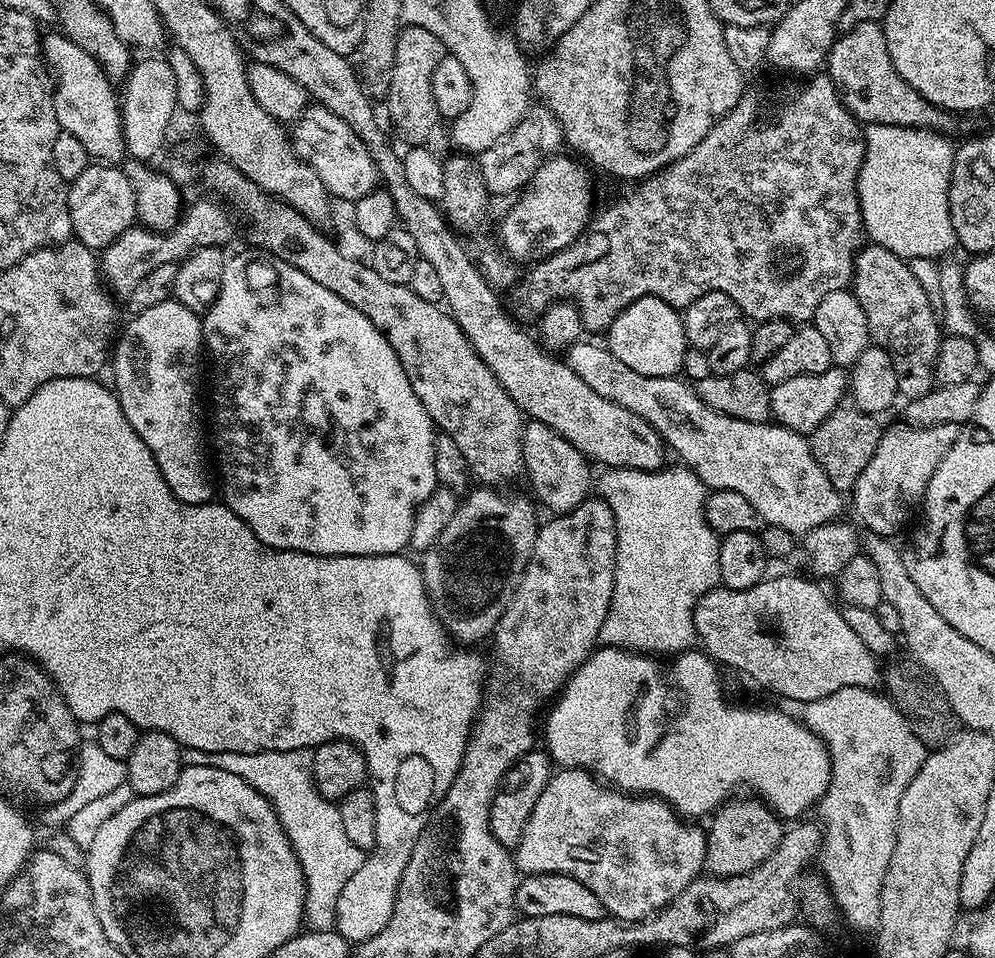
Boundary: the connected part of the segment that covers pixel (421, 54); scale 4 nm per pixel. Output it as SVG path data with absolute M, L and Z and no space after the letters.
M413 24L401 27L398 46L394 54L394 74L390 78L388 95L388 116L396 127L396 132L408 146L427 145L436 124L441 123L438 110L434 106L434 94L430 90L430 78L434 74L434 66L442 62L445 56L444 44L430 30L422 30L422 26Z

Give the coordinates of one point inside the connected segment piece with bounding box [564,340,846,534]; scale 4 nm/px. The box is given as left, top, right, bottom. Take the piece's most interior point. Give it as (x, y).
(773, 467)

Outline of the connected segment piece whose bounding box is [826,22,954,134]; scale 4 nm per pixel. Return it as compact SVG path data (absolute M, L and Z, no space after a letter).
M862 22L858 26L841 31L828 51L826 61L826 75L834 82L840 101L851 110L852 115L865 125L885 124L886 126L906 126L907 128L931 128L933 132L951 133L953 113L944 111L943 108L934 106L914 90L894 70L894 62L890 62L890 54L886 50L884 29L877 22Z

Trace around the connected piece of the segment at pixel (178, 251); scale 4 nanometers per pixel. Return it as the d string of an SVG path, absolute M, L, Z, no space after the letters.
M207 199L196 200L190 206L188 204L177 223L166 232L133 226L127 228L114 242L110 242L110 246L103 249L98 260L98 267L107 287L117 297L127 298L134 290L134 286L138 286L138 282L142 282L142 278L150 274L150 270L163 264L177 265L195 248L227 245L227 240L236 232L235 226L232 225L233 213L219 199Z

